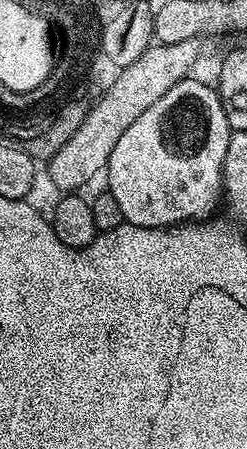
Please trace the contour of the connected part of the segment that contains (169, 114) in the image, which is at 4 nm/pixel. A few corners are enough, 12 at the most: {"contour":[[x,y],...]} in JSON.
{"contour":[[186,79],[115,143],[107,191],[130,225],[222,204],[231,130]]}

